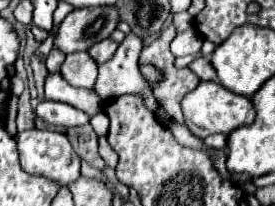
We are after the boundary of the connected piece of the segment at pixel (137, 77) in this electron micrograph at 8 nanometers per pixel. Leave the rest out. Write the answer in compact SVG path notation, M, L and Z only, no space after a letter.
M129 33L121 43L113 57L98 67L97 95L105 99L121 97L121 95L139 95L149 111L155 113L157 105L153 101L151 87L139 69L139 53L143 49L143 41Z

